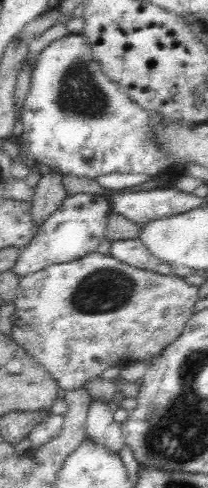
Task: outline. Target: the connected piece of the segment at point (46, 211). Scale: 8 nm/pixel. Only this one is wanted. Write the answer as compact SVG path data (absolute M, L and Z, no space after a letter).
M45 168L45 171L41 173L41 178L35 186L31 212L38 226L54 214L68 198L63 184L63 175L62 172L49 168Z

